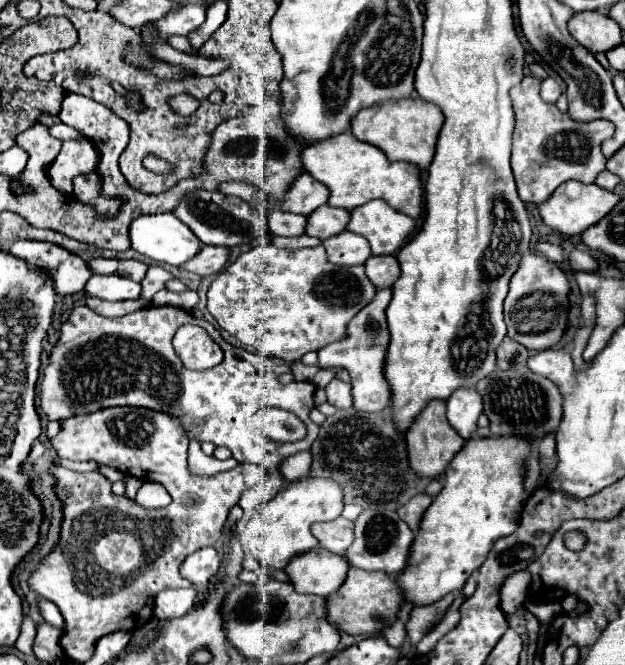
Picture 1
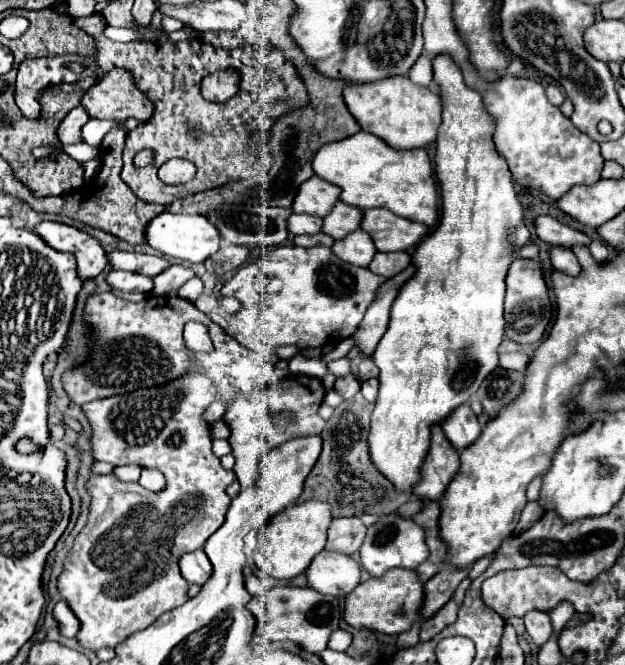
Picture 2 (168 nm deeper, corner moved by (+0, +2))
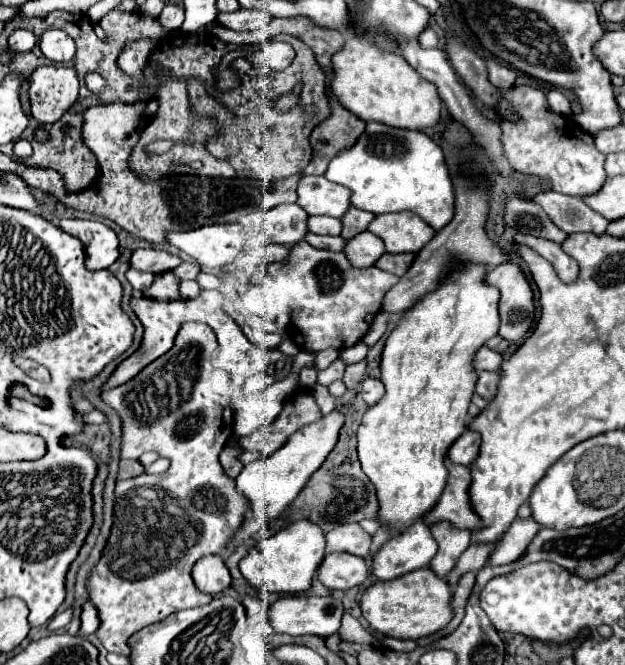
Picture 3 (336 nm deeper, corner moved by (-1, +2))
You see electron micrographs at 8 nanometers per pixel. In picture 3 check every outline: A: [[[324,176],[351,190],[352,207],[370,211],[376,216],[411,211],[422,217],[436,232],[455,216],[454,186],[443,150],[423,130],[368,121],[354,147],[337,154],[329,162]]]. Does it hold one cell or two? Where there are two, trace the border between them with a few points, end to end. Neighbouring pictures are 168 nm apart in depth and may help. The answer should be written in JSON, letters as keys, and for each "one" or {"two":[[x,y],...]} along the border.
{"A":"one"}

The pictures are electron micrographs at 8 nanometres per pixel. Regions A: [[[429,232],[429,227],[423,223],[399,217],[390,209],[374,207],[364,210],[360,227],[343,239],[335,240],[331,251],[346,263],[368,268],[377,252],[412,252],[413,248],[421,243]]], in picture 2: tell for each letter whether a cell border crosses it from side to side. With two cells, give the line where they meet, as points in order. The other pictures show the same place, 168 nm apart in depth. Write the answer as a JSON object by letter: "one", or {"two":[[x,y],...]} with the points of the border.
{"A":{"two":[[358,228],[361,228],[371,238],[377,251]]}}

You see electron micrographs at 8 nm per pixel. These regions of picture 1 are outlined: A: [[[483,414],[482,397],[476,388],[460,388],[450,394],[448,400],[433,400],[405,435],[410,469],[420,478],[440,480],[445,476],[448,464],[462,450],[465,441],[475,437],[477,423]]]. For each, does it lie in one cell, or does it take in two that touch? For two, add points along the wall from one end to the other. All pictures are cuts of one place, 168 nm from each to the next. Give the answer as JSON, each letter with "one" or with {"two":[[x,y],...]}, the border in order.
{"A":{"two":[[445,402],[447,422],[465,440]]}}

